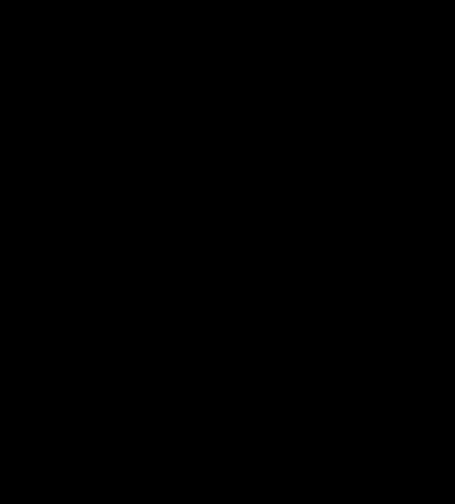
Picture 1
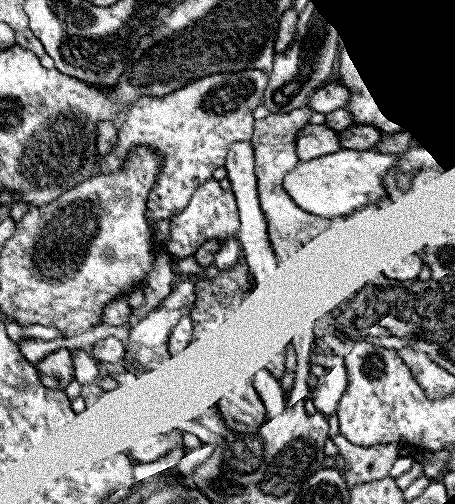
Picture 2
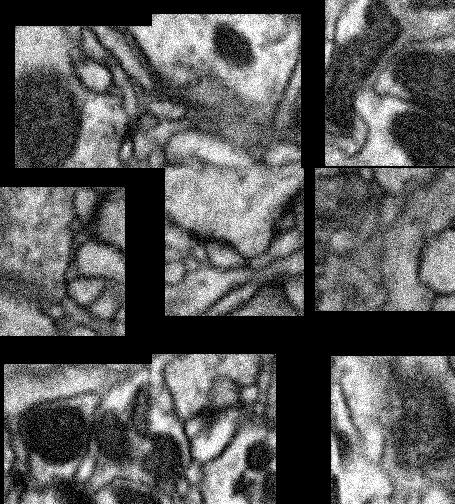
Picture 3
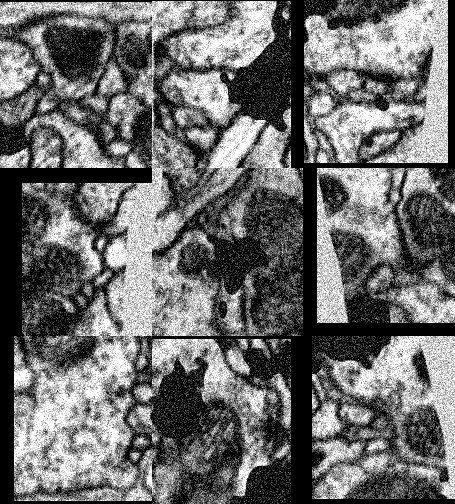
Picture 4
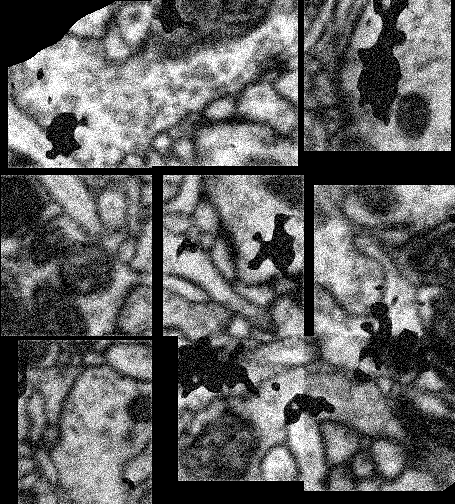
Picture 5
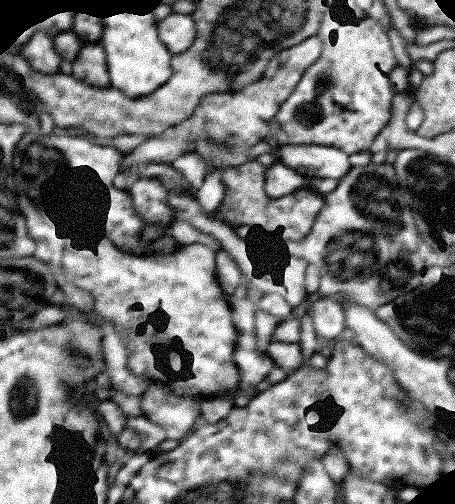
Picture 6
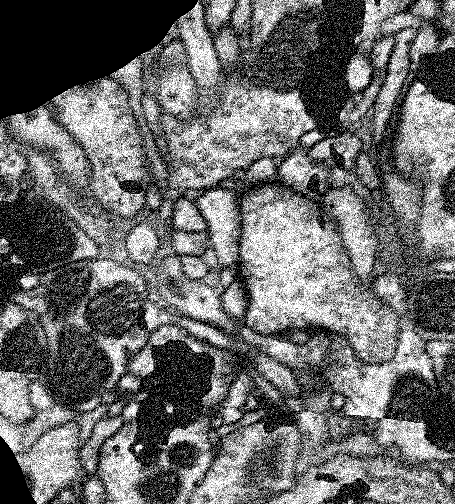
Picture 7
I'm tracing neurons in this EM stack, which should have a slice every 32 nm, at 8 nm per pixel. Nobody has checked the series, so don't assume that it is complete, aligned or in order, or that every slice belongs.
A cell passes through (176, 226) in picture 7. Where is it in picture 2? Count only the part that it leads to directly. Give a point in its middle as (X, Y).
(58, 370)

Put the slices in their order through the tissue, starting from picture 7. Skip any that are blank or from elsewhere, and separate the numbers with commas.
7, 3, 6, 5, 4, 2

